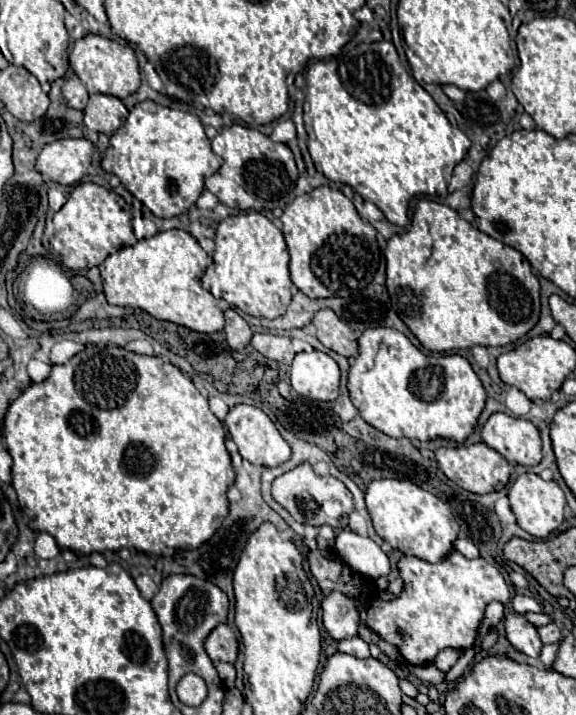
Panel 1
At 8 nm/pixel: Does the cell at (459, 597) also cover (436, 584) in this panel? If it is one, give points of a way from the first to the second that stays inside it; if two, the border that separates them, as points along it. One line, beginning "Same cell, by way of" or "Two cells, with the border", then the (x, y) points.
Same cell, by way of (447, 595)

